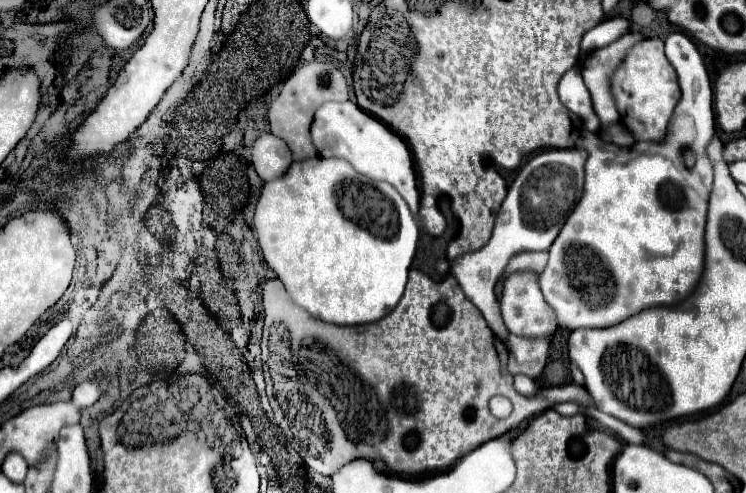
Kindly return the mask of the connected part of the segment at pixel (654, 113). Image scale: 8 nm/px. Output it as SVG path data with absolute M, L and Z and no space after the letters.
M645 39L637 43L611 77L613 97L619 109L619 121L633 133L637 141L659 141L665 137L671 113L679 101L677 73L665 59L661 39Z

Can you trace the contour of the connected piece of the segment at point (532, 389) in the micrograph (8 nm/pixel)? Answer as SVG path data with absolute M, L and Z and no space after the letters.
M515 375L515 389L529 397L529 395L535 395L537 393L537 383L533 379L529 379L526 375Z

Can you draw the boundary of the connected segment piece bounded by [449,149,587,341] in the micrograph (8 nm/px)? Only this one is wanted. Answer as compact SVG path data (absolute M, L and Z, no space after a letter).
M551 149L535 155L529 163L521 167L509 193L499 209L495 231L491 241L473 253L465 253L449 261L449 273L457 279L463 293L477 305L477 309L487 319L491 331L505 341L509 331L503 325L501 311L493 287L503 273L511 255L519 251L547 251L555 237L559 235L567 215L573 211L575 201L583 193L583 165L587 161L585 149Z

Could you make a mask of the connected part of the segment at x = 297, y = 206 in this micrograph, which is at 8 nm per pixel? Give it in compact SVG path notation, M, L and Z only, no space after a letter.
M343 159L293 161L281 179L263 185L253 233L267 265L277 273L291 299L313 317L333 325L363 325L385 317L399 303L407 285L413 257L421 243L421 229L405 199L385 181L377 183L353 171Z

